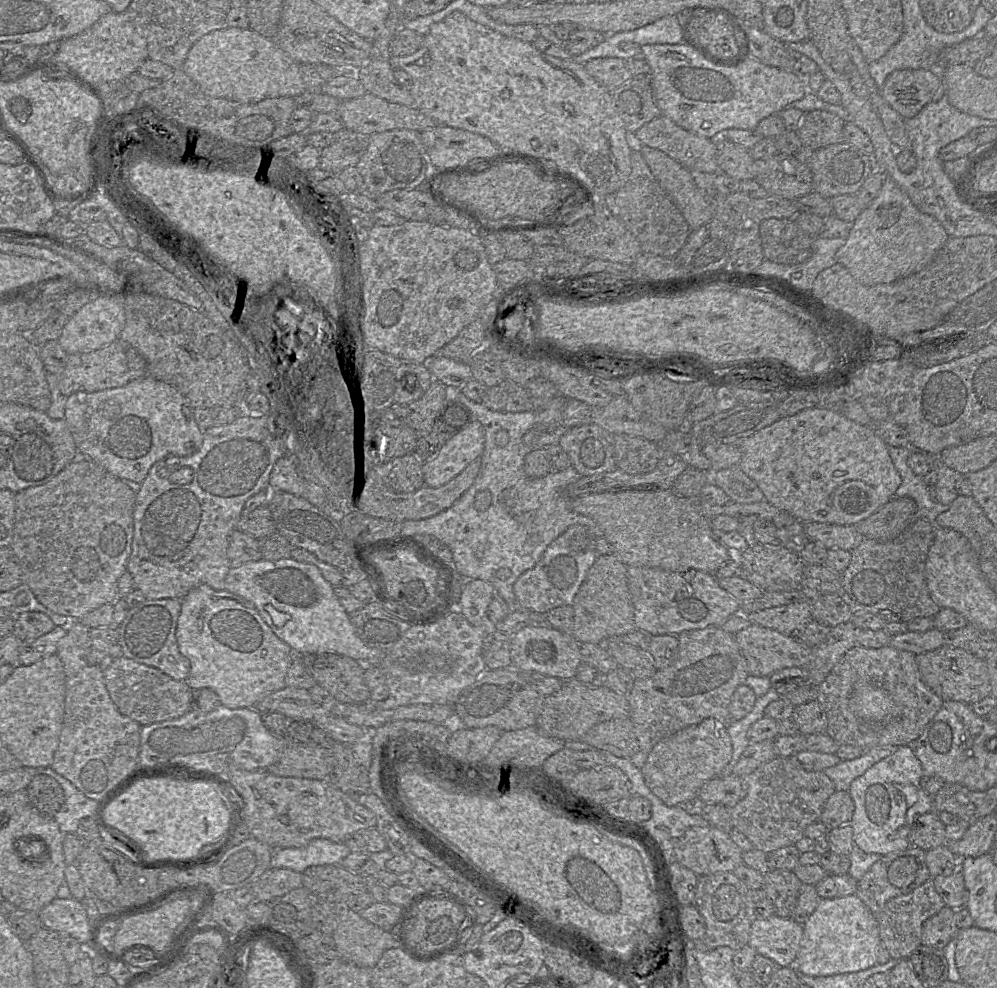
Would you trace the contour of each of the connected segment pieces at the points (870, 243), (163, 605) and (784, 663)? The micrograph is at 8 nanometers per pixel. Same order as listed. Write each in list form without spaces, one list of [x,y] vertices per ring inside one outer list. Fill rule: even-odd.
[[[884,176],[879,194],[854,220],[836,257],[863,285],[891,283],[924,269],[949,237],[935,217],[921,212],[893,179]]]
[[[181,599],[145,600],[136,607],[130,609],[123,622],[118,627],[122,656],[138,663],[155,667],[174,680],[185,681],[190,673],[190,662],[184,657],[178,648],[176,640],[176,628],[181,612]]]
[[[750,624],[734,636],[745,658],[748,676],[769,677],[779,670],[790,667],[806,669],[811,659],[812,648],[800,642],[796,637],[784,635],[758,624]]]

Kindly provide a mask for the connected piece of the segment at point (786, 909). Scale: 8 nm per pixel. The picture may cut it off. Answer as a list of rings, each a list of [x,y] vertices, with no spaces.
[[[774,869],[763,875],[763,891],[771,900],[775,914],[791,918],[803,883],[793,871]]]

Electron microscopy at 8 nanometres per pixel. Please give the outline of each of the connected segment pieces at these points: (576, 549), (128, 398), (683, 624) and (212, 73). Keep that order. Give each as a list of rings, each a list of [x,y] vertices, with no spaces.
[[[571,525],[547,546],[537,564],[514,583],[513,591],[519,604],[535,615],[545,615],[553,608],[571,605],[596,558],[594,536],[589,528]]]
[[[145,376],[119,388],[72,393],[67,397],[65,420],[80,452],[119,479],[141,484],[151,466],[160,459],[166,456],[190,456],[199,450],[204,433],[194,419],[193,410],[191,402],[175,387],[151,376]]]
[[[629,566],[627,578],[636,629],[647,635],[679,635],[689,630],[720,626],[740,612],[740,602],[719,585],[714,573]]]
[[[228,26],[202,36],[190,48],[181,69],[204,94],[238,103],[296,97],[306,91],[300,64],[284,53],[275,39],[265,38],[251,28]]]

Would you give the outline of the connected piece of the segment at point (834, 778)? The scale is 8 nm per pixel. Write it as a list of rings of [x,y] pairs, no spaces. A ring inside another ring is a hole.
[[[881,747],[864,751],[860,757],[840,761],[824,773],[833,782],[835,791],[849,791],[851,783],[872,765],[891,755],[898,747]]]

